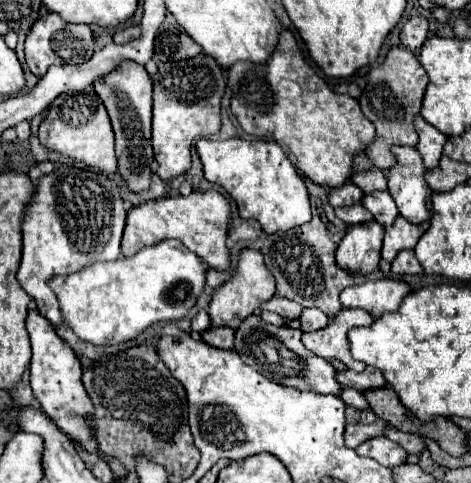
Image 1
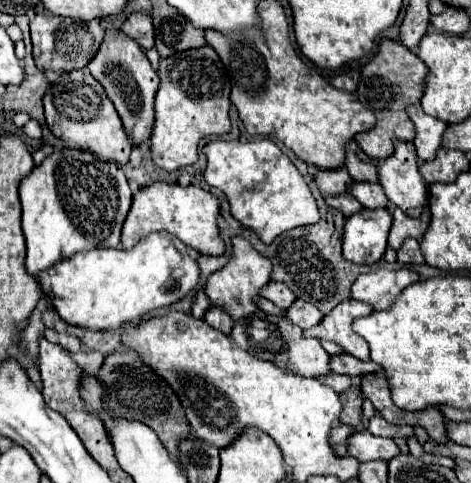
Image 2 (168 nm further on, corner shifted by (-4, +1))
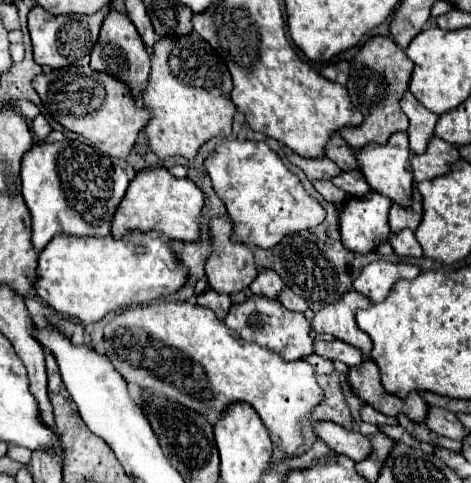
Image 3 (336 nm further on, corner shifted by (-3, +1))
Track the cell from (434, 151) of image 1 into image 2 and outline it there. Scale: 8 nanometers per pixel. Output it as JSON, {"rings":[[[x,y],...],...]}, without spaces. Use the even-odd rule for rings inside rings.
{"rings":[[[410,105],[408,115],[416,125],[416,137],[414,137],[414,147],[416,153],[422,161],[432,161],[442,145],[442,135],[446,131],[446,123],[442,123],[436,117],[430,117],[422,111],[420,105]]]}

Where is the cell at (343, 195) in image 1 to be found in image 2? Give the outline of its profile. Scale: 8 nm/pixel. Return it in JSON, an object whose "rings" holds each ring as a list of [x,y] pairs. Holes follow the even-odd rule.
{"rings":[[[344,167],[334,169],[334,171],[316,171],[314,179],[324,197],[344,195],[344,193],[348,193],[348,187],[354,183]]]}

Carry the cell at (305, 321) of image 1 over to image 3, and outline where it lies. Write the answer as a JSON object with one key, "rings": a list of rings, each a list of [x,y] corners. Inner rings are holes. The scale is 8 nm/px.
{"rings":[[[285,287],[285,289],[279,293],[279,301],[281,301],[281,305],[283,305],[283,307],[287,307],[289,311],[301,311],[301,313],[305,313],[307,317],[311,317],[307,301],[305,301],[305,299],[301,299],[299,295],[295,295],[289,287]]]}

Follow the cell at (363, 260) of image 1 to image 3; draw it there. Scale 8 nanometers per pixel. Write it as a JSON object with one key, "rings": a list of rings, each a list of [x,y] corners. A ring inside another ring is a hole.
{"rings":[[[375,191],[367,197],[347,199],[339,213],[343,245],[355,253],[369,253],[385,243],[391,235],[387,223],[389,207],[391,201]]]}

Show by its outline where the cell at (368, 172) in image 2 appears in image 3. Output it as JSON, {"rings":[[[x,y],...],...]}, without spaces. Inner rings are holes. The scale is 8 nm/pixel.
{"rings":[[[333,133],[331,139],[329,139],[329,143],[325,145],[325,155],[327,155],[333,163],[339,163],[339,169],[343,169],[343,171],[357,169],[355,151],[353,151],[337,133]]]}

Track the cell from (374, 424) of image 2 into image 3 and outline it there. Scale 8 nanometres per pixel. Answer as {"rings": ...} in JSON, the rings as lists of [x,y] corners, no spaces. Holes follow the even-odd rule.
{"rings":[[[363,405],[361,407],[361,419],[367,421],[367,423],[373,423],[373,425],[397,425],[397,419],[395,417],[387,417],[383,413],[379,413],[377,409],[373,409],[371,405]]]}

